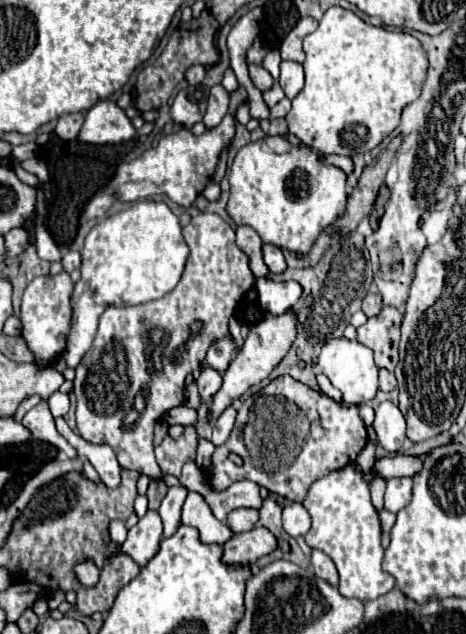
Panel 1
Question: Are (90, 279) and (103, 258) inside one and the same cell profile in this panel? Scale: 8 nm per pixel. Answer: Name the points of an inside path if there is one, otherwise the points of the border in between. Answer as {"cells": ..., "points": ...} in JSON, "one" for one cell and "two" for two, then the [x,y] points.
{"cells":"one","points":[[89,268]]}

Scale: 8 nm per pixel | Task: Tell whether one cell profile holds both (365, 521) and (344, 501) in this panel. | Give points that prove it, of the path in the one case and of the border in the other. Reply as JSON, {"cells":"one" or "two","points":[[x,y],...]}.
{"cells":"one","points":[[361,506]]}

